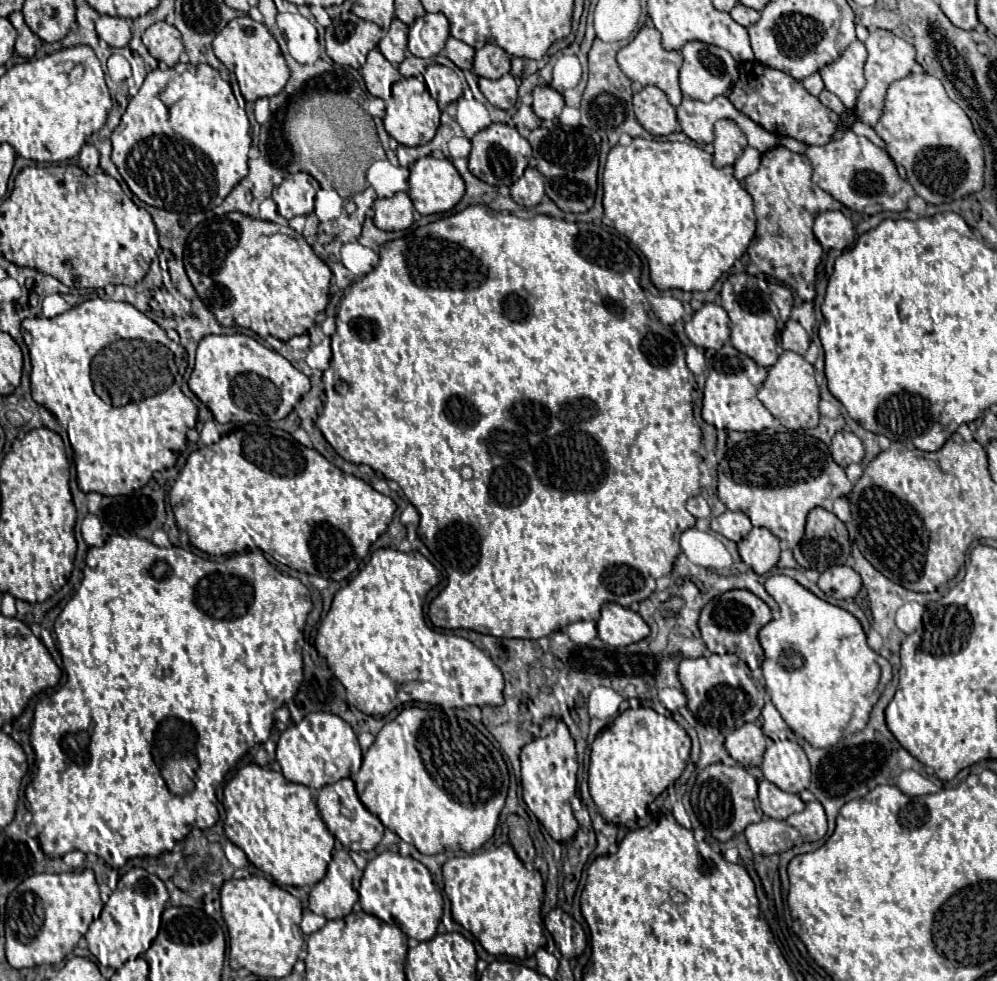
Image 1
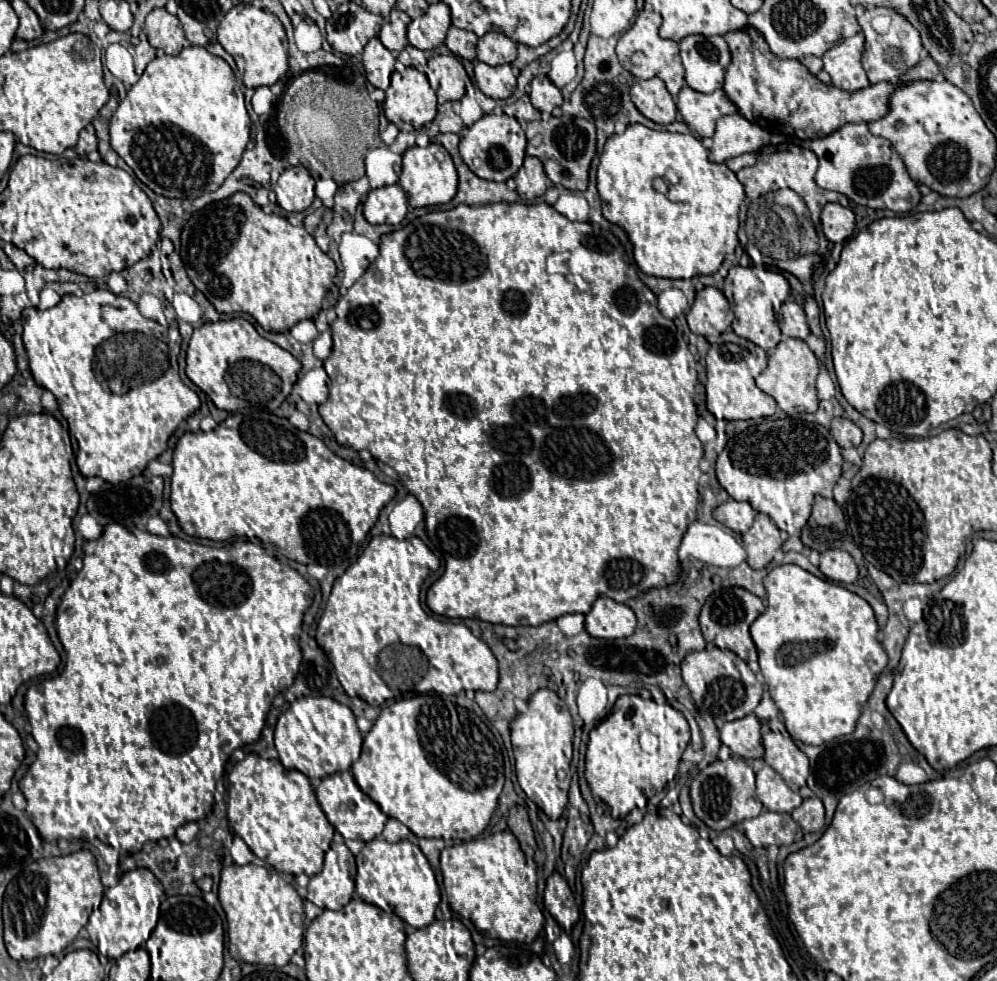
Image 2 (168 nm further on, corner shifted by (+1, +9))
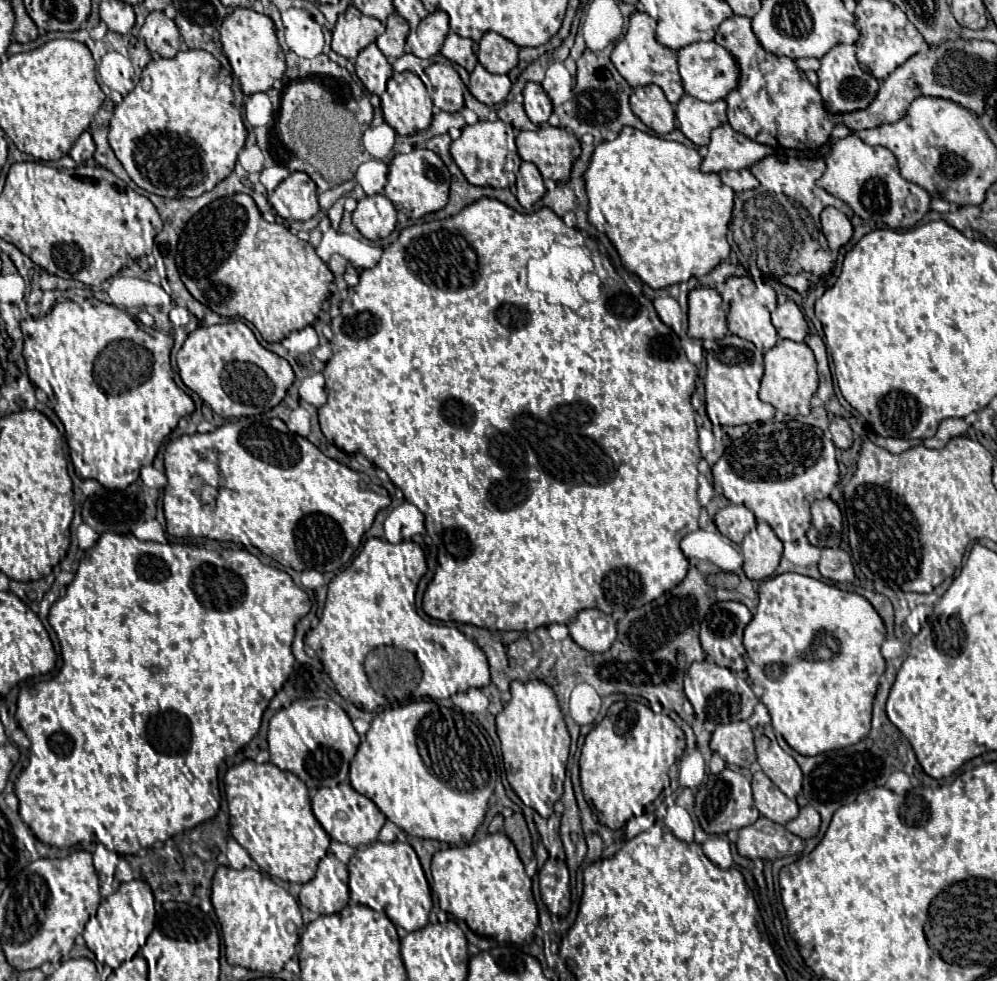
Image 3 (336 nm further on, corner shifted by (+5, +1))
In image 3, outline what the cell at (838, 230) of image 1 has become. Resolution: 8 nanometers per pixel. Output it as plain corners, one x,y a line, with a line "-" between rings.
825,207
823,209
823,213
821,213
821,229
823,229
833,253
837,253
839,247
843,247
853,235
851,221
845,217
845,213
837,211
835,207

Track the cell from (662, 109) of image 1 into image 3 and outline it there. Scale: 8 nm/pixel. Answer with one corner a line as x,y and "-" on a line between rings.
657,85
637,87
631,95
633,113
655,133
665,135
675,129
675,111

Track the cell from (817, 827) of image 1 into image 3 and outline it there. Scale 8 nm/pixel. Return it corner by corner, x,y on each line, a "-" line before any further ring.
807,805
807,807
803,807
803,809
799,811
797,819
789,821
785,827
787,827
791,833
795,833
797,837
809,839
809,837
815,837
815,835
819,833
819,823
821,823
819,813
817,813
811,805

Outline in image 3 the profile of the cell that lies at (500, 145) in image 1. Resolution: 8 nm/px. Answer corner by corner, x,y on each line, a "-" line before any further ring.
499,119
465,125
461,129
461,137
451,143
451,155
457,167
463,171
465,179
471,185
479,185
479,187
493,187
493,189
513,187
521,165
521,157
517,155
517,147
515,147
513,127

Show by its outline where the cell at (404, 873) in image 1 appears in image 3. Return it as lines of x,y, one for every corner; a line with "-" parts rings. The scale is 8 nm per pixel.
381,843
357,847
349,865
349,895
355,903
367,905
375,911
385,913
393,925
403,927
405,931
423,929
429,921
431,911
431,891
417,859
415,849
409,843

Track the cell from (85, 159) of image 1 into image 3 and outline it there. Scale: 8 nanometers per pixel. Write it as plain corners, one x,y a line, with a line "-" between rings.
85,131
85,133
73,143
73,147
71,147
71,151
69,151
69,155
71,155
71,159
73,159
75,163
85,163
87,159
93,157
93,153
95,153
95,141
93,141
93,137
91,137
89,131

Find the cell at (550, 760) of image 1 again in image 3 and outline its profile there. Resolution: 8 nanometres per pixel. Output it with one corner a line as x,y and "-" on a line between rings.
515,679
511,681
511,701
503,707
495,721
503,751
505,775
511,789
541,817
549,817
555,801
563,795
565,763
569,757
569,731
555,691
539,679

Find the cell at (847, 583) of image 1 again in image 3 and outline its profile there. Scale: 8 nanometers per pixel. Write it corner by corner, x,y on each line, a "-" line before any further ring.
829,547
823,549
821,561
819,561
819,571
823,577
827,577
831,581
839,581
839,583
851,583
855,577
849,553
839,547
837,549
829,549

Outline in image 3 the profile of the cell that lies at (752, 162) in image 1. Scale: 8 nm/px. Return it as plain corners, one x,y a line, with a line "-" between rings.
739,169
739,171
721,171
719,177
723,179
725,185
729,185
735,193
739,191
749,191
759,187
759,181
753,177
749,169

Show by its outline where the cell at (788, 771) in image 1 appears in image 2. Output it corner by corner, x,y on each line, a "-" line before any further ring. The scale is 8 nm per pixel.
767,721
763,727
763,747
765,763
769,763
793,791
799,791
809,775
809,759
783,731
781,721

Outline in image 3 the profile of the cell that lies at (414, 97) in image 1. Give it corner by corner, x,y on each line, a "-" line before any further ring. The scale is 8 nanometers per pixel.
393,73
387,81
387,91
381,95
381,109
384,120
399,133
399,135
413,135
421,129
427,129
431,125
431,109
433,102
427,95
427,89
419,75
415,73

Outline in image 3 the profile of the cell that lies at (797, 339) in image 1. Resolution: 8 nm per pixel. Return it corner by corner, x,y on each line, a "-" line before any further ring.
785,301
783,305
777,305
777,309
773,311
771,317
773,317
773,325
775,325
779,337
799,341
799,343
805,341
807,321
795,301

